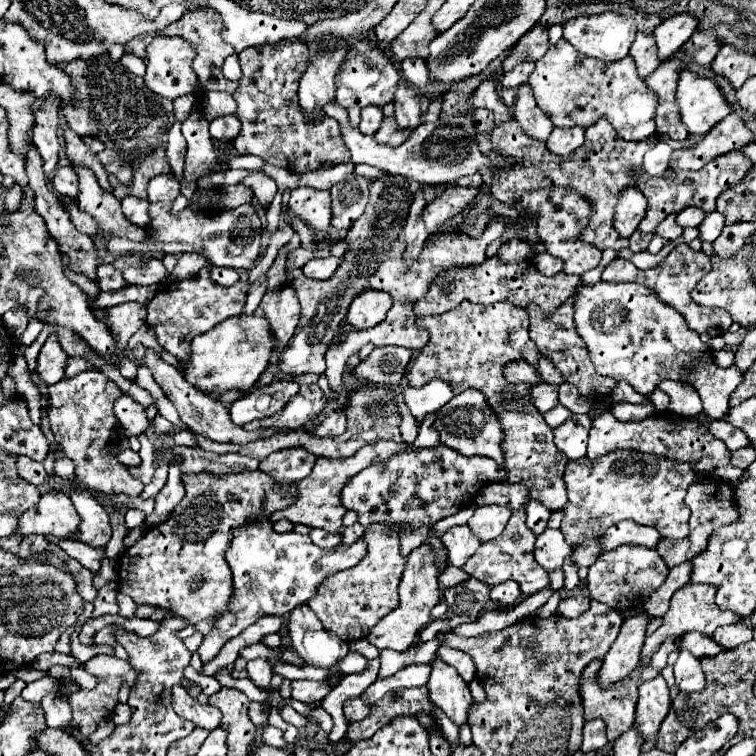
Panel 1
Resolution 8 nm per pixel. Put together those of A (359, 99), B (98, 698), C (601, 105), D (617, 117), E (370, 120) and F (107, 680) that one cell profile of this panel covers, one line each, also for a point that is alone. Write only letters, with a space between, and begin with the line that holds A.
A
B F
C D
E

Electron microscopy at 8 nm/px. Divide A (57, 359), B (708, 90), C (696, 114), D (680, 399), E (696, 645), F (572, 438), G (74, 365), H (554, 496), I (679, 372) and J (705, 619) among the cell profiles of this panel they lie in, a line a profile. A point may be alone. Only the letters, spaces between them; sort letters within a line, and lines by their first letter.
A
B C
D
E
F
G
H
I
J

